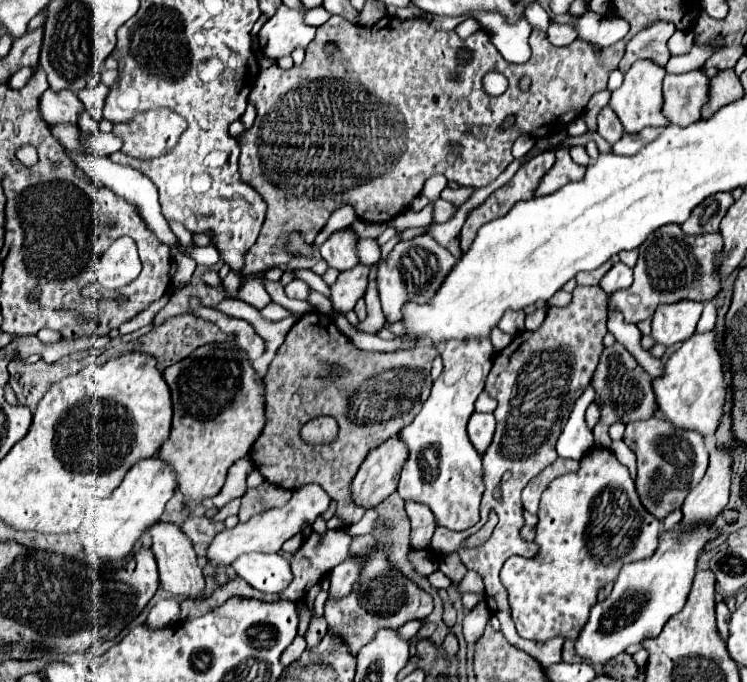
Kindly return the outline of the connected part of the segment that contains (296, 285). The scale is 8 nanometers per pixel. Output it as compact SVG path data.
M293 279L287 287L285 287L285 293L287 293L287 297L291 297L291 299L307 299L309 297L309 291L311 291L311 287L305 283L305 281L301 281L301 279Z

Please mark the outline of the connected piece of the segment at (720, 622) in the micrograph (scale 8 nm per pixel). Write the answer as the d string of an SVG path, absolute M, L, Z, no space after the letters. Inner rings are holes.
M721 601L721 603L717 603L717 629L719 629L719 635L721 635L721 639L723 641L727 641L727 635L729 635L729 631L727 631L727 623L729 623L729 609L727 609L727 605Z

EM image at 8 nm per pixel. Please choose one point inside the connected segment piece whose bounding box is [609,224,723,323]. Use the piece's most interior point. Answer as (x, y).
(671, 266)

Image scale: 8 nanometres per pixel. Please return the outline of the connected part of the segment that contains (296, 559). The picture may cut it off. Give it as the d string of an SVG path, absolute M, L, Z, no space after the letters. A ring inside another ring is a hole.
M345 527L341 529L329 529L325 531L325 535L317 535L317 533L311 533L305 543L301 545L301 549L291 557L291 569L293 569L293 581L291 585L281 591L281 599L289 599L289 601L299 601L303 599L303 595L315 585L321 581L323 575L327 575L335 565L339 565L343 559L347 559L349 555L349 545L351 545L353 537L345 531Z

